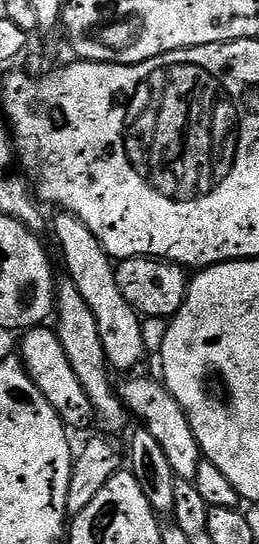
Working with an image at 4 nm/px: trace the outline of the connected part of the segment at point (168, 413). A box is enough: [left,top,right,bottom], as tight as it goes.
[120,374,203,481]

